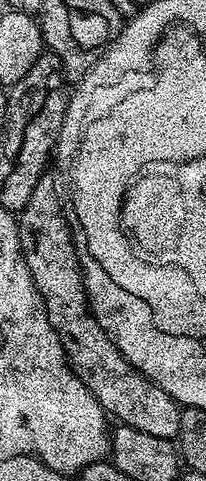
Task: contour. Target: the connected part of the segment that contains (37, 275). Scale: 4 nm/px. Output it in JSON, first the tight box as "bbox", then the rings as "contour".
{"bbox":[16,174,182,440],"contour":[[[45,174],[39,181],[39,185],[35,185],[34,192],[31,193],[30,200],[27,201],[25,208],[16,216],[17,232],[19,233],[19,241],[21,242],[21,252],[27,261],[27,269],[31,269],[31,277],[35,281],[35,285],[39,289],[39,293],[43,297],[43,305],[47,309],[47,317],[51,321],[51,325],[55,329],[55,333],[61,339],[61,344],[65,350],[65,356],[69,362],[69,368],[77,374],[79,381],[83,381],[83,385],[87,385],[87,389],[95,397],[95,401],[99,401],[99,405],[105,411],[106,416],[112,417],[118,424],[126,427],[134,427],[135,429],[143,429],[143,433],[151,433],[151,437],[163,437],[164,439],[176,440],[179,429],[181,428],[181,413],[182,408],[175,402],[170,395],[163,393],[163,389],[159,389],[159,385],[155,385],[147,377],[143,377],[143,373],[139,373],[139,369],[135,369],[131,365],[131,361],[127,361],[127,357],[123,357],[123,353],[119,353],[119,349],[107,336],[105,331],[99,324],[97,318],[94,317],[93,312],[89,309],[89,295],[85,292],[85,275],[81,271],[81,262],[77,256],[77,246],[73,240],[73,231],[69,228],[69,222],[65,216],[65,205],[61,202],[61,193],[59,190],[59,183],[52,174]]]}

